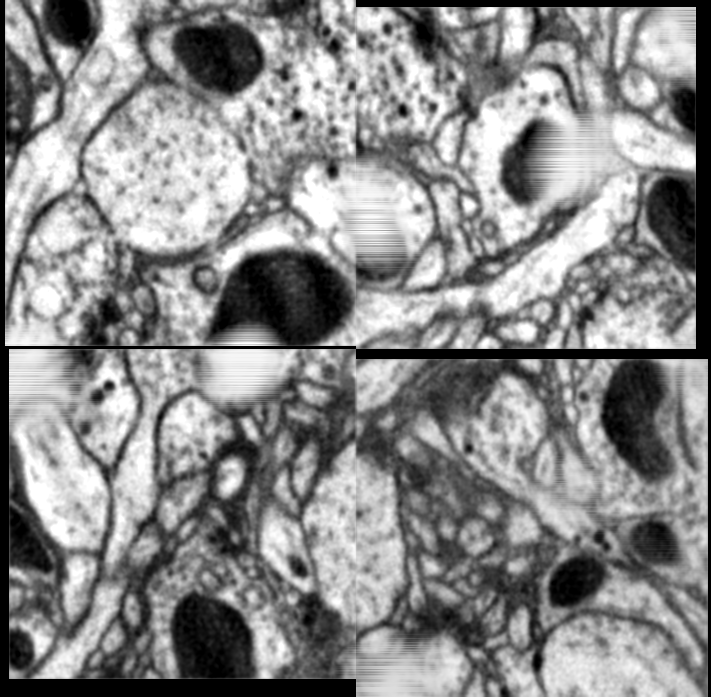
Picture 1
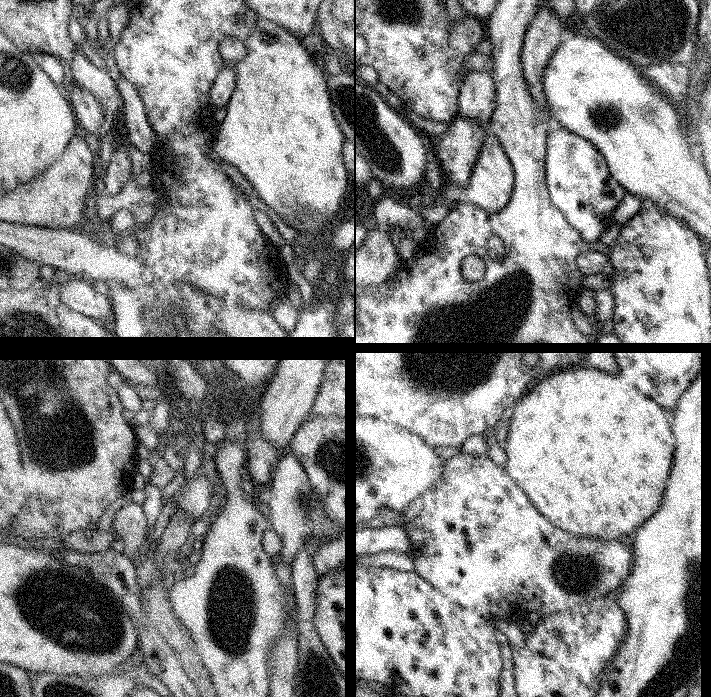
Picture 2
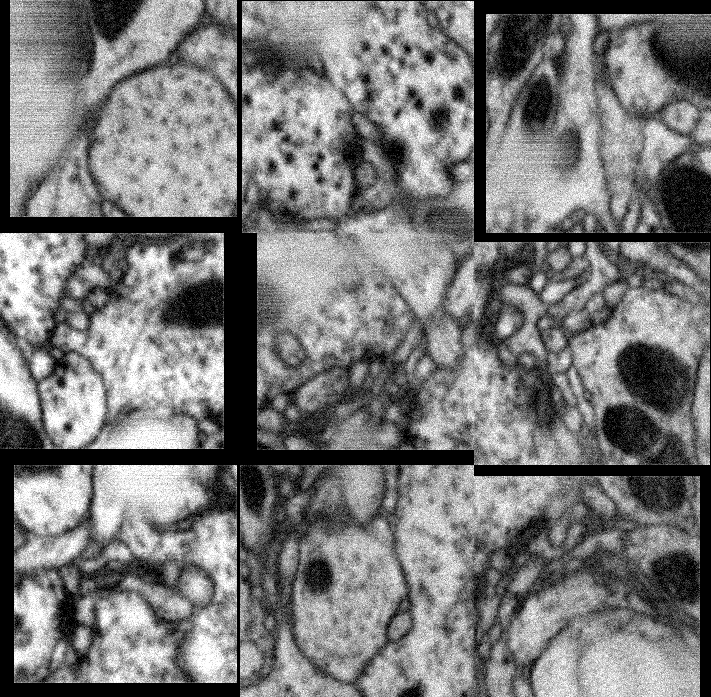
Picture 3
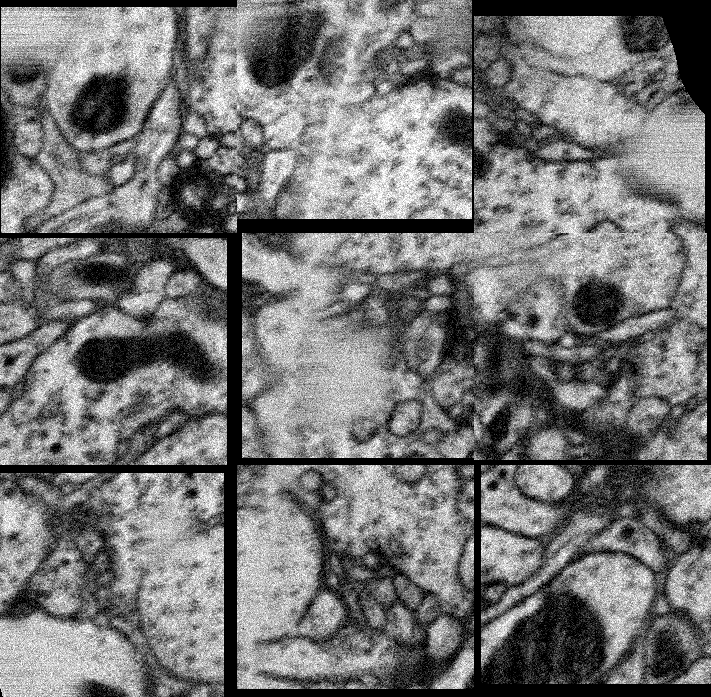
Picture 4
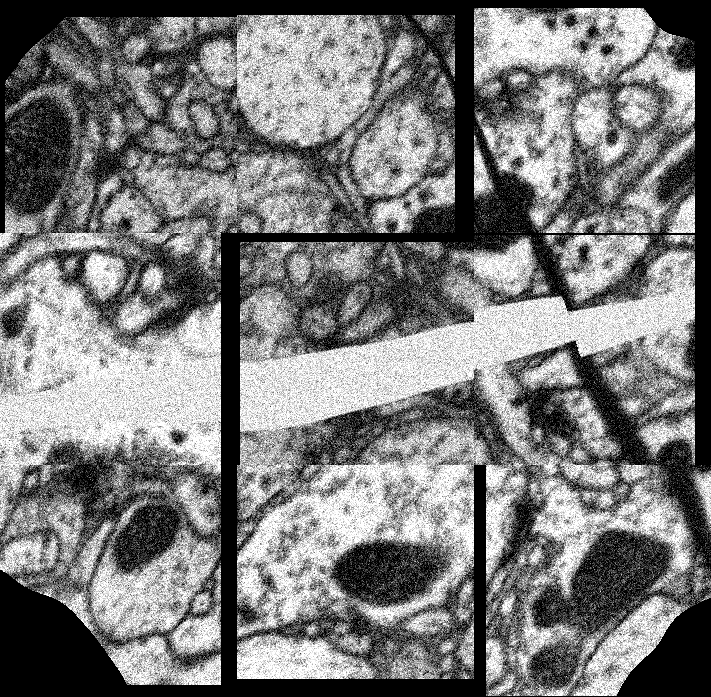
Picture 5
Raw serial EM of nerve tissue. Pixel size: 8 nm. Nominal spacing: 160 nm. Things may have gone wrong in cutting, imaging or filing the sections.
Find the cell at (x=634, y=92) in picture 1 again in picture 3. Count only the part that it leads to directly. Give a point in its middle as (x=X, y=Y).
(x=681, y=116)

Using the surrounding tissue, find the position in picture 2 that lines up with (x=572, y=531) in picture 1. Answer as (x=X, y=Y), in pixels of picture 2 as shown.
(x=87, y=251)

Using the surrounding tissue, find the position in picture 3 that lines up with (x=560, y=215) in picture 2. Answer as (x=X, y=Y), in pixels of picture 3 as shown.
(x=105, y=381)

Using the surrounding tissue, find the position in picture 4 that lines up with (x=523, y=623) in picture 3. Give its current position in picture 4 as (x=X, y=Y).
(x=549, y=104)

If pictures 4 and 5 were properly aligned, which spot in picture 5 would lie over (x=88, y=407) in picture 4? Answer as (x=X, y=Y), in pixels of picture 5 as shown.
(x=509, y=156)

